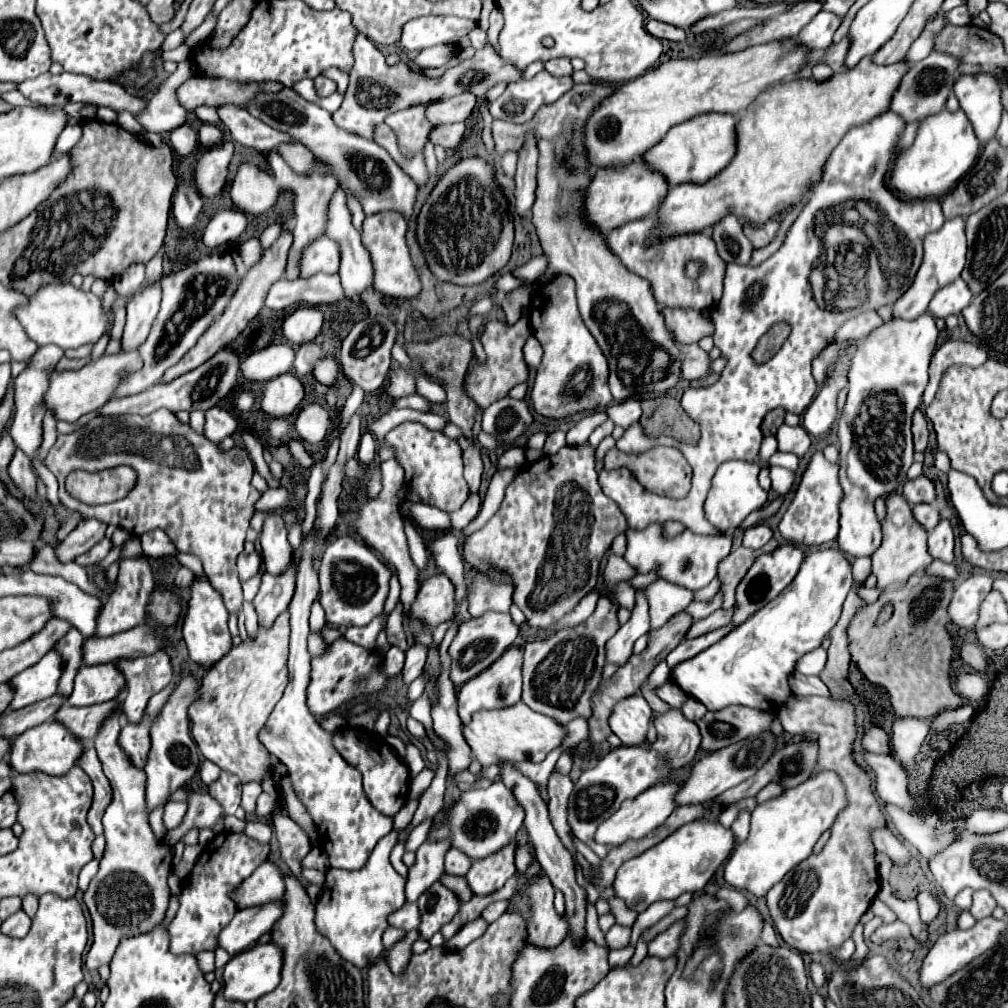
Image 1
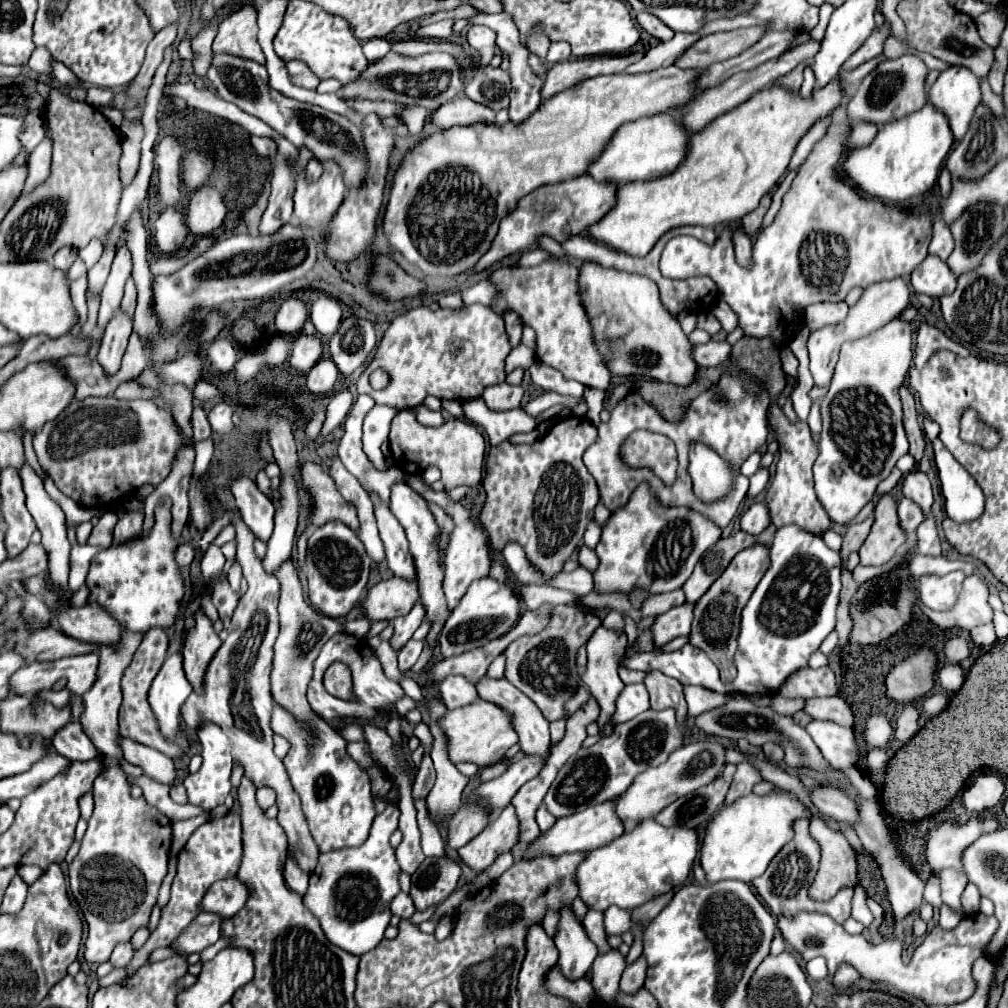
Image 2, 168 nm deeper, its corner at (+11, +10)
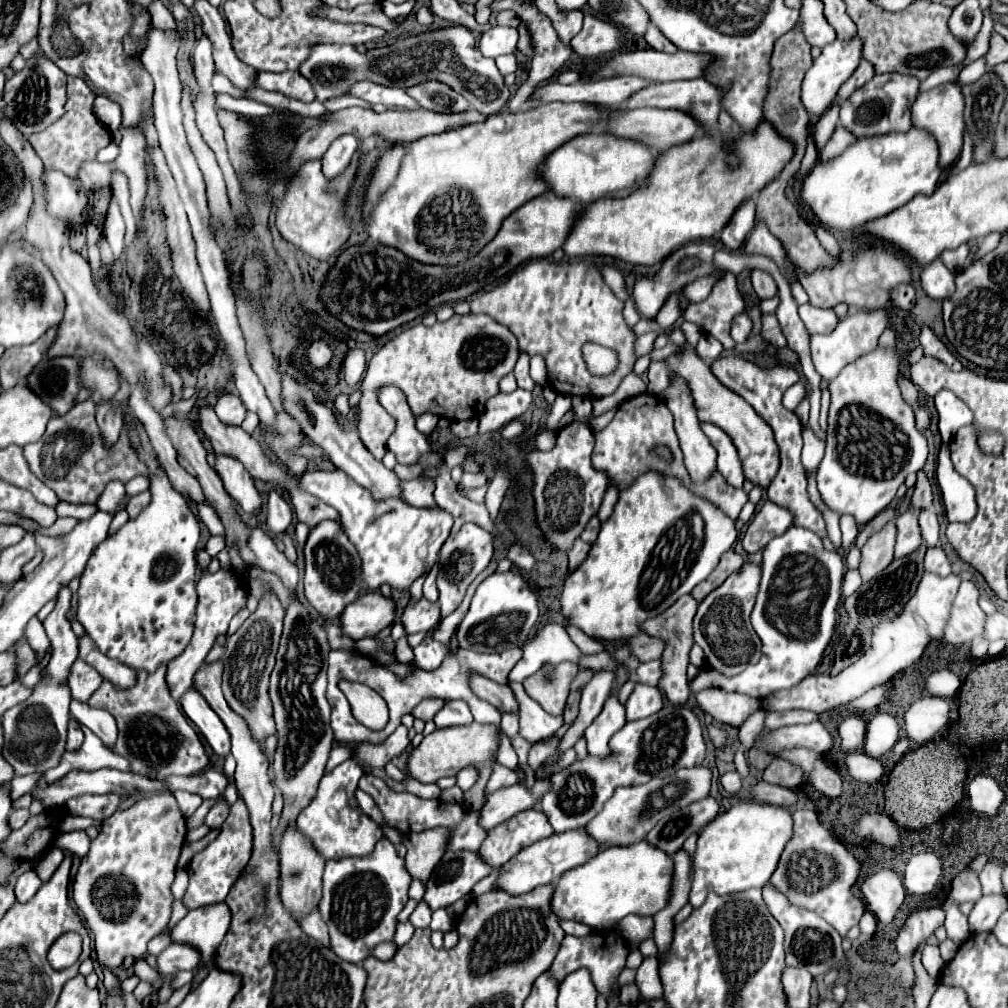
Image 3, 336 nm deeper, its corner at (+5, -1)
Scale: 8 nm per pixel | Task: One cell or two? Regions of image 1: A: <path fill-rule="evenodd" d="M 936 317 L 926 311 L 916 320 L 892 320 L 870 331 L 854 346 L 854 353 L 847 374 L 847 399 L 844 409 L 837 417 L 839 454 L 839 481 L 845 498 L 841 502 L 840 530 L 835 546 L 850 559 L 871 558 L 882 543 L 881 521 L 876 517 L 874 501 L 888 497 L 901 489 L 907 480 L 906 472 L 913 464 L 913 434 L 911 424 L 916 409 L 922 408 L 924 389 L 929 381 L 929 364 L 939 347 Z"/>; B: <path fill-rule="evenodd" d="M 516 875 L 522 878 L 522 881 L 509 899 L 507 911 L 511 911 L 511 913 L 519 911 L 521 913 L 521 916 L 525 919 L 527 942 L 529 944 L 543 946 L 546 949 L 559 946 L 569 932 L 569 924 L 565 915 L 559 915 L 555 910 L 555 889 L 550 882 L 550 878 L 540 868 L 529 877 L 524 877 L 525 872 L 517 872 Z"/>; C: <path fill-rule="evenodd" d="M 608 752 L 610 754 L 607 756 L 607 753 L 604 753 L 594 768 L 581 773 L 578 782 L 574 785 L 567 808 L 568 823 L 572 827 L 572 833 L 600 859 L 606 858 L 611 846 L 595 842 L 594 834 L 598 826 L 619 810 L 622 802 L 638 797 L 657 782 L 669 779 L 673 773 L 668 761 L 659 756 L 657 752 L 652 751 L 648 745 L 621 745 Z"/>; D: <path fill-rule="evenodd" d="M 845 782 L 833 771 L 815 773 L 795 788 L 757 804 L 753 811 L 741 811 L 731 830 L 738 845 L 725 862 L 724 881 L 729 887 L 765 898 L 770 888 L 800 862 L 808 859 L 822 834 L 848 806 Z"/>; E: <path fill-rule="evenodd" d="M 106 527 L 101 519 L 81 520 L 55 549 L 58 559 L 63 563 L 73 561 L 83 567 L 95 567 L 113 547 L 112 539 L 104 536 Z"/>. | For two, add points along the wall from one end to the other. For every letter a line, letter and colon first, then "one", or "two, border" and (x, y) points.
A: one
B: one
C: one
D: two, border (751, 811), (747, 838), (738, 844)
E: two, border (104, 537), (89, 550), (78, 555), (73, 561)

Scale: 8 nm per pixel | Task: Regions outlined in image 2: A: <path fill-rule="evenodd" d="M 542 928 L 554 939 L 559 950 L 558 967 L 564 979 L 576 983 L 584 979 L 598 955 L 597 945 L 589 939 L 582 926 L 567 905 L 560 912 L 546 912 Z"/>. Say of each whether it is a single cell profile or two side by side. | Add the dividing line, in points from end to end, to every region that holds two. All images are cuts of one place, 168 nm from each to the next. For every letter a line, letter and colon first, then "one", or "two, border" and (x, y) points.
A: two, border (558, 912), (559, 924), (554, 939)

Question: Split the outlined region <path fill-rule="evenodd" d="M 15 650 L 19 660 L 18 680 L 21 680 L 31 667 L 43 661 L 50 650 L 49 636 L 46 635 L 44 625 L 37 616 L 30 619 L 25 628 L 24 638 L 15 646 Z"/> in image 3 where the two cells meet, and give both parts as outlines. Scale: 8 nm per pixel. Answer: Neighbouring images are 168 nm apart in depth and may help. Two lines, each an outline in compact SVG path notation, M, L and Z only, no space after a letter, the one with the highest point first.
M37 616L30 619L25 628L23 639L32 646L36 653L36 664L39 665L47 655L47 651L50 650L50 640L46 635L42 621Z
M22 639L19 644L15 646L16 653L18 654L18 680L36 665L36 653L32 646L27 643L27 640Z

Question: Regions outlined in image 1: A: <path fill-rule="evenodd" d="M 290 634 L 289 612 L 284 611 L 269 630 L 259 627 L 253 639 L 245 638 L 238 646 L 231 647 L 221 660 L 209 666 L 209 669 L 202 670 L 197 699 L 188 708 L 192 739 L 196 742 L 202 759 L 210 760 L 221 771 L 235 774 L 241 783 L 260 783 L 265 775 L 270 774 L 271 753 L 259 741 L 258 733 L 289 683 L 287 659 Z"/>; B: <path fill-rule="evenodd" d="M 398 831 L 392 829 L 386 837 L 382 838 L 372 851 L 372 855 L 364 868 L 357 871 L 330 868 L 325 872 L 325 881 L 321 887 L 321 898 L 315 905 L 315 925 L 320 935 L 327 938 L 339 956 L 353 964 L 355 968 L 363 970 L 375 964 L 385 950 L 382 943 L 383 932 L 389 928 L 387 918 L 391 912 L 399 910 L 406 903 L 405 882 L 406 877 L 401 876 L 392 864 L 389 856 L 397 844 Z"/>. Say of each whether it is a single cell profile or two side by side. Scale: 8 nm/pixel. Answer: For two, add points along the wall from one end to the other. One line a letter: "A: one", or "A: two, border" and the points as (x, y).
A: one
B: one

